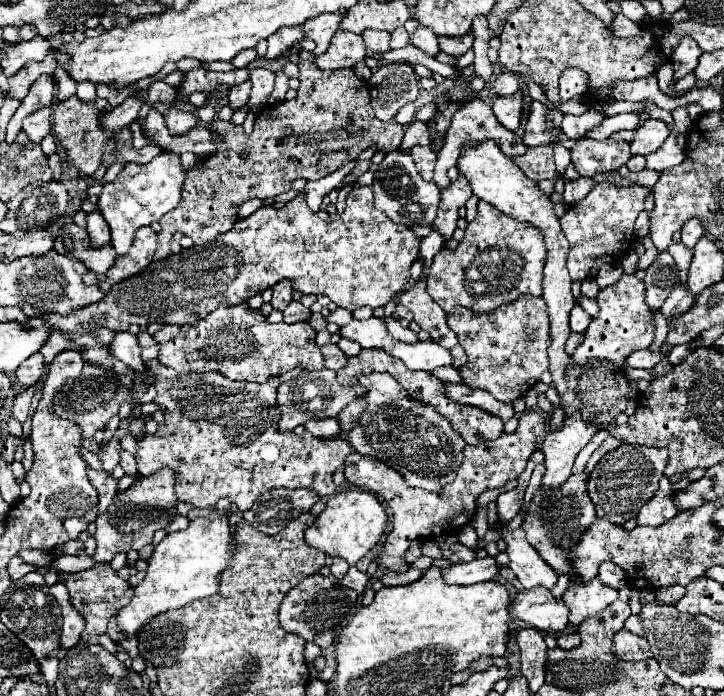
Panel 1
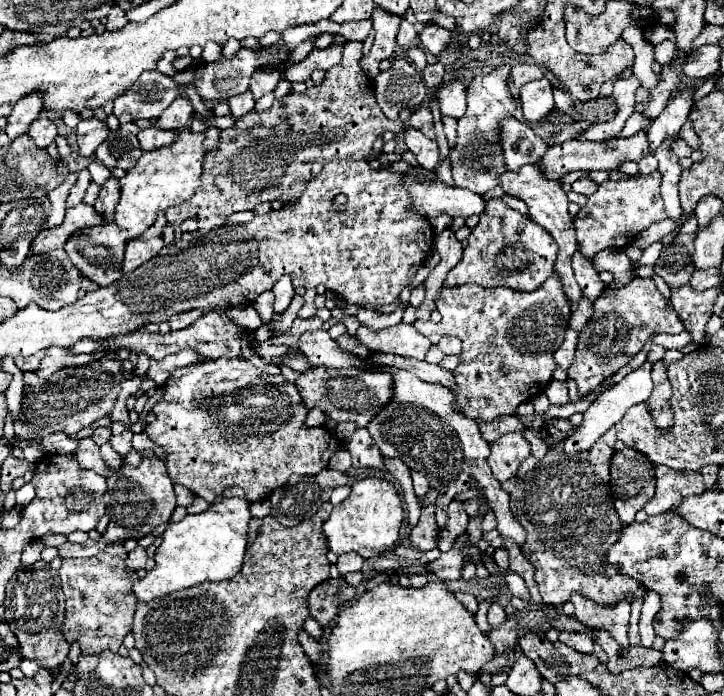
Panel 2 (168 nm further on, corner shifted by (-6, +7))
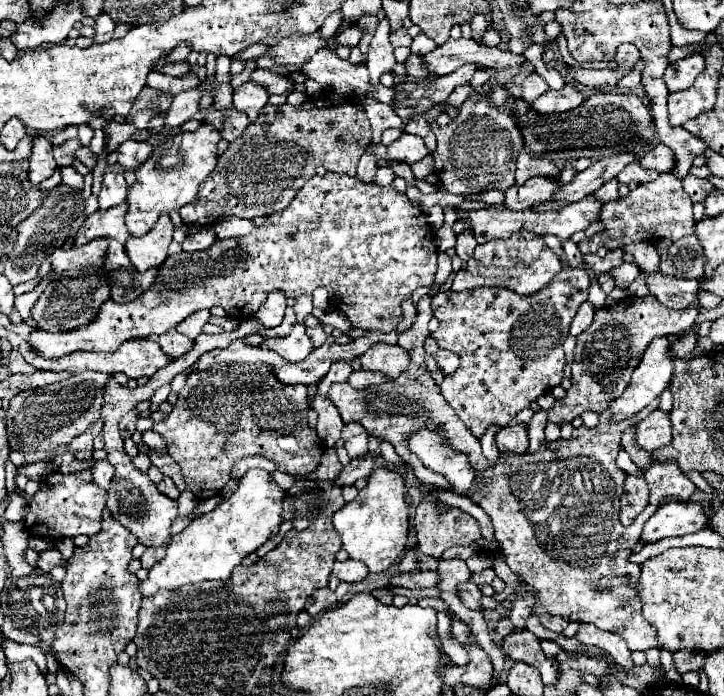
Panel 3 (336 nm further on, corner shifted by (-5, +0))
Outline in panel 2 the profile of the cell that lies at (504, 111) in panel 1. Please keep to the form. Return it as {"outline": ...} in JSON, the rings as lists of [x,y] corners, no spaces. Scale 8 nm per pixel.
{"outline":[[[538,79],[538,81],[530,81],[520,89],[520,107],[524,113],[524,119],[528,123],[536,123],[542,117],[546,117],[550,113],[550,109],[554,107],[554,99],[552,99],[552,85],[548,79]]]}

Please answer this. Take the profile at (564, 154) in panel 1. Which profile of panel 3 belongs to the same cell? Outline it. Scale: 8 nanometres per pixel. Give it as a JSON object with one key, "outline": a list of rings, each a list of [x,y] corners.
{"outline":[[[611,180],[611,182],[603,184],[603,186],[595,192],[595,196],[597,196],[601,202],[613,202],[613,200],[619,200],[621,196],[619,196],[617,188],[619,188],[619,182],[617,182],[617,180]]]}

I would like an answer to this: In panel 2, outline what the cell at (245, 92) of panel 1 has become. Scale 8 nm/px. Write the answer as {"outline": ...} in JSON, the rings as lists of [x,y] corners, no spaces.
{"outline":[[[244,91],[232,99],[228,99],[228,105],[230,105],[230,111],[234,117],[242,117],[246,113],[252,113],[254,109],[254,97],[252,97],[252,91]]]}

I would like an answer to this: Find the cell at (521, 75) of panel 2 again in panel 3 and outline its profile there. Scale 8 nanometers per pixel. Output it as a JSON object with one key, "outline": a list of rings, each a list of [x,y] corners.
{"outline":[[[531,74],[523,80],[523,100],[525,102],[533,102],[535,98],[539,98],[541,94],[545,94],[549,90],[547,82],[539,76],[539,74]]]}

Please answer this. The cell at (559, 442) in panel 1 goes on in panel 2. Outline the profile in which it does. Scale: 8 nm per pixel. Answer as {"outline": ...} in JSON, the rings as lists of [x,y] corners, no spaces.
{"outline":[[[646,361],[646,363],[644,363],[642,367],[638,367],[636,371],[628,373],[620,383],[616,383],[614,387],[606,389],[604,393],[600,393],[600,395],[592,401],[592,405],[584,411],[584,419],[582,419],[582,423],[576,427],[576,431],[566,437],[566,441],[564,441],[564,453],[570,455],[570,453],[578,453],[578,451],[588,451],[588,449],[594,445],[594,441],[596,441],[602,433],[606,433],[612,425],[616,425],[616,423],[624,417],[624,413],[626,413],[630,407],[634,407],[634,405],[638,405],[638,403],[644,403],[644,401],[650,397],[650,393],[652,393],[650,369],[652,369],[652,365]]]}

